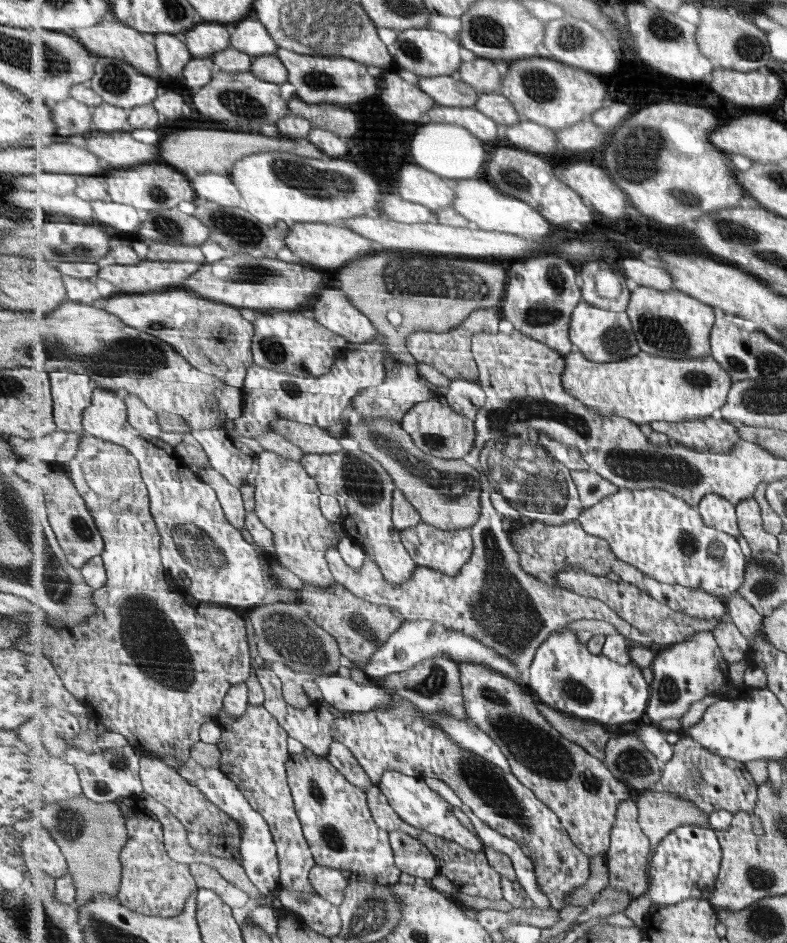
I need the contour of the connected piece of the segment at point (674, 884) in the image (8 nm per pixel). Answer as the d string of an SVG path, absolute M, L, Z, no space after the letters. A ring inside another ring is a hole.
M680 826L673 829L656 847L650 864L649 892L637 900L631 900L624 909L624 915L630 919L635 927L642 927L651 905L676 905L687 898L701 898L709 900L713 891L717 889L717 879L720 876L721 843L717 831L705 826Z

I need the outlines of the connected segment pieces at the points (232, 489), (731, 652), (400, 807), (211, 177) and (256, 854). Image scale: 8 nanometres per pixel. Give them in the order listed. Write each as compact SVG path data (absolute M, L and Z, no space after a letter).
M200 466L200 476L203 481L215 488L220 504L228 515L228 522L239 531L245 529L247 510L240 487L232 486L225 476L216 472L211 466Z
M732 620L720 622L713 632L727 663L736 663L747 658L751 649L748 638Z
M389 770L381 778L378 785L389 799L393 809L397 811L397 814L411 826L456 842L463 848L473 850L477 854L483 852L484 842L480 839L480 836L473 834L467 826L463 826L459 822L459 818L452 812L453 805L434 791L425 779L411 777L400 771Z
M215 173L199 174L197 180L192 182L198 199L211 200L211 202L228 207L244 208L243 194L233 183L231 176Z
M189 756L189 762L181 765L177 773L187 778L191 786L195 786L205 792L205 796L212 804L217 804L221 810L225 810L231 818L235 818L241 826L241 866L252 884L259 888L261 894L273 895L280 891L280 868L277 858L277 848L269 825L252 806L251 803L239 791L233 780L217 768L204 767Z

